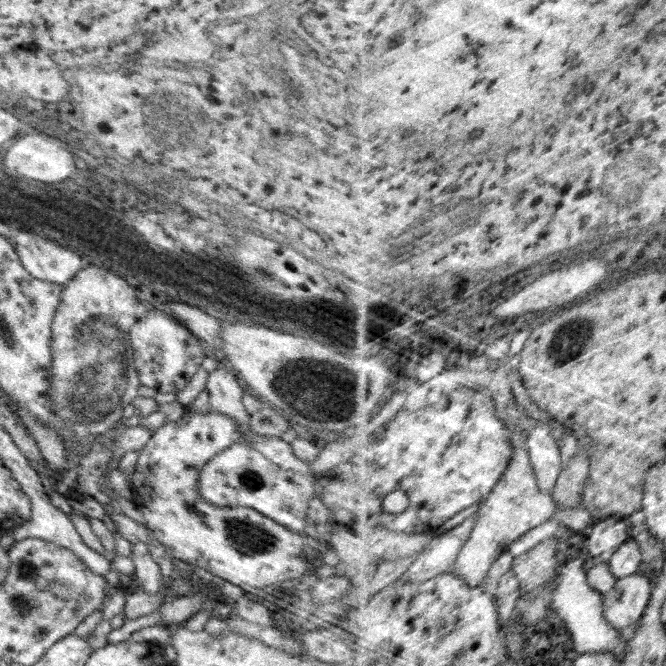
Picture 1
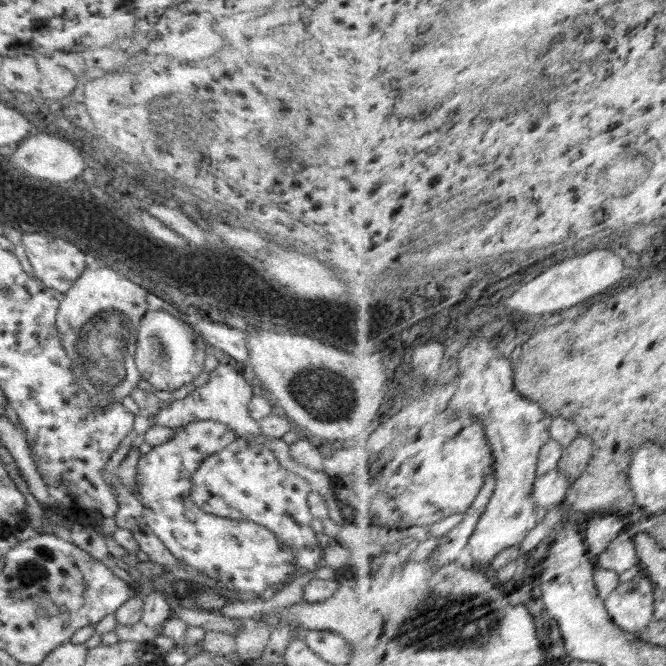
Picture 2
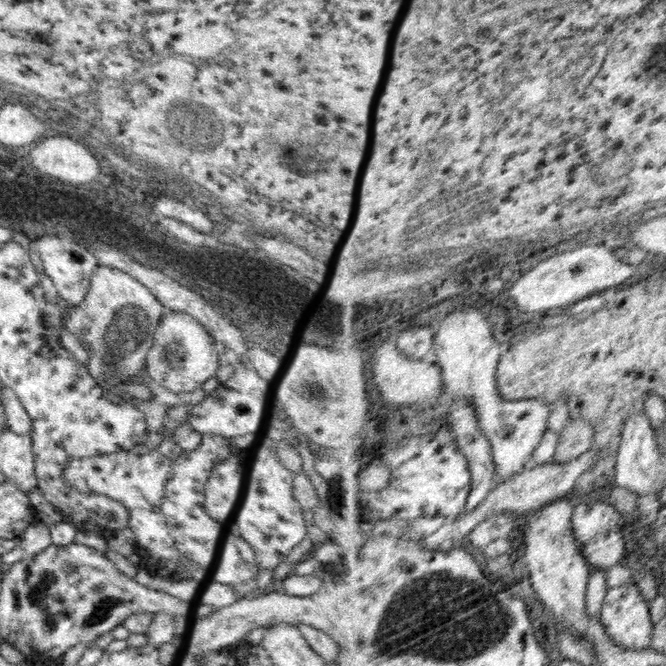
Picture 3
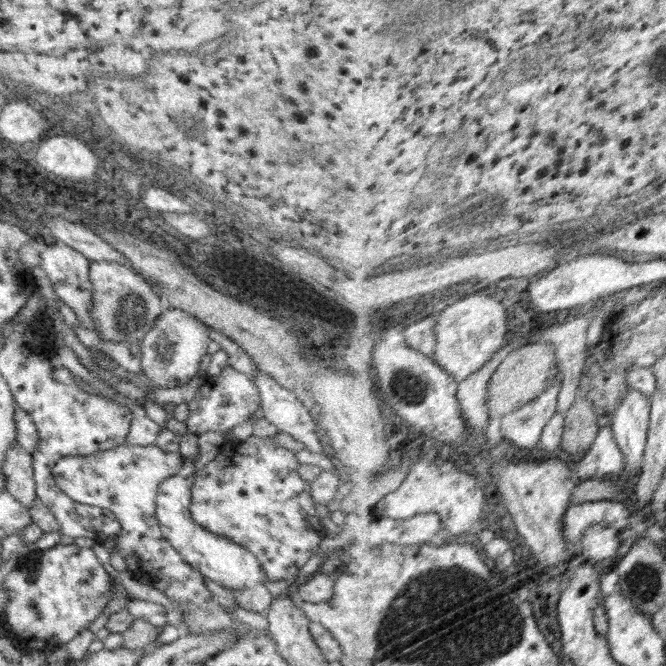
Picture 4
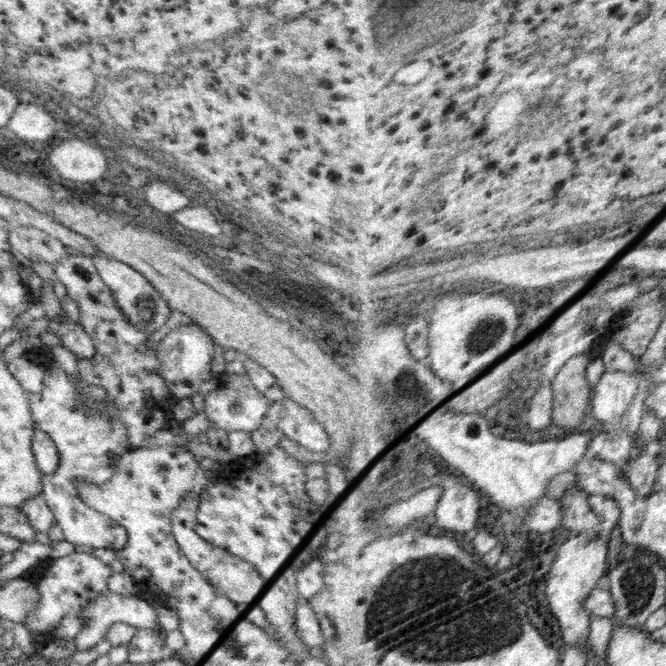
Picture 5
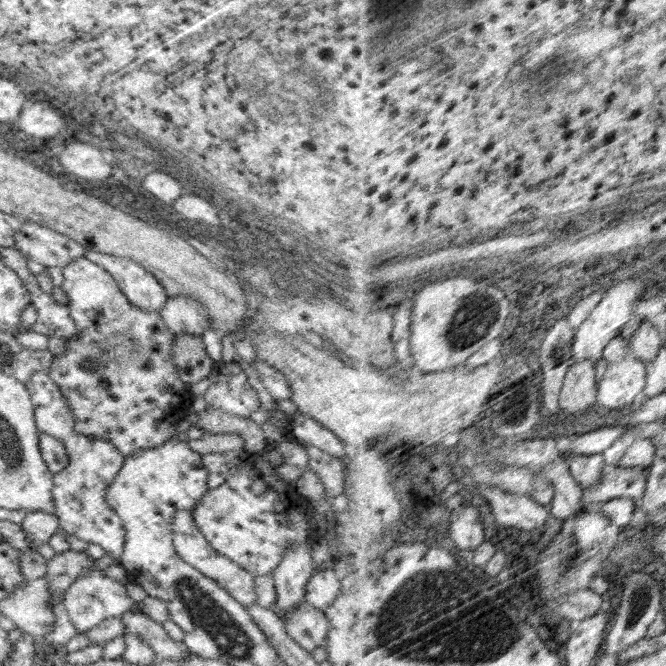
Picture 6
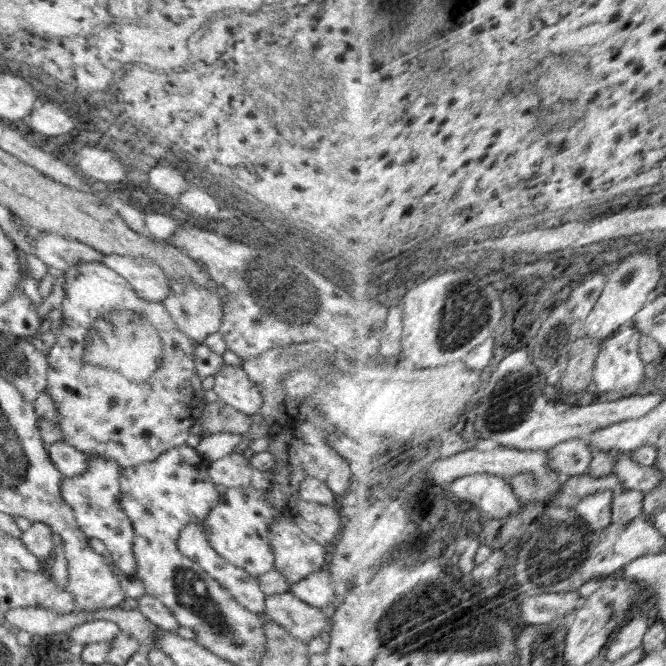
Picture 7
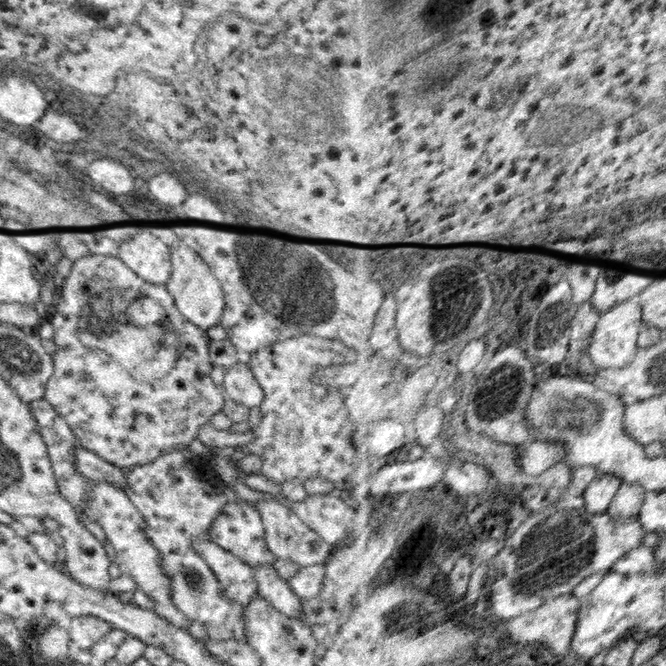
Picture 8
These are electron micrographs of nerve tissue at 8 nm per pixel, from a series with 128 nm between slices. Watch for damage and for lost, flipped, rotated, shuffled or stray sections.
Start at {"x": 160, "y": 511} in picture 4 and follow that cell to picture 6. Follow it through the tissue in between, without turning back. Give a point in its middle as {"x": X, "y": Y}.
{"x": 190, "y": 543}

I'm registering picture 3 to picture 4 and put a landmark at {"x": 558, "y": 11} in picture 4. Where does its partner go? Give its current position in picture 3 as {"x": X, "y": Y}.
{"x": 547, "y": 8}

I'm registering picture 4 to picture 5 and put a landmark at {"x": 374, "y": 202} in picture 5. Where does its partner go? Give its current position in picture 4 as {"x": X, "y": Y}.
{"x": 370, "y": 198}

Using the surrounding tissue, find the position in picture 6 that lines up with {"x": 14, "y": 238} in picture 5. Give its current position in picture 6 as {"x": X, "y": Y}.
{"x": 11, "y": 235}

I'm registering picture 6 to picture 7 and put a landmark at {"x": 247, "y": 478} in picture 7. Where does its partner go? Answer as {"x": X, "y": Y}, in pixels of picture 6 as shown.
{"x": 247, "y": 478}

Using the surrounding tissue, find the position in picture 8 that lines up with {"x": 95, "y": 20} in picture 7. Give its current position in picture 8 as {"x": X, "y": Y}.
{"x": 95, "y": 27}

